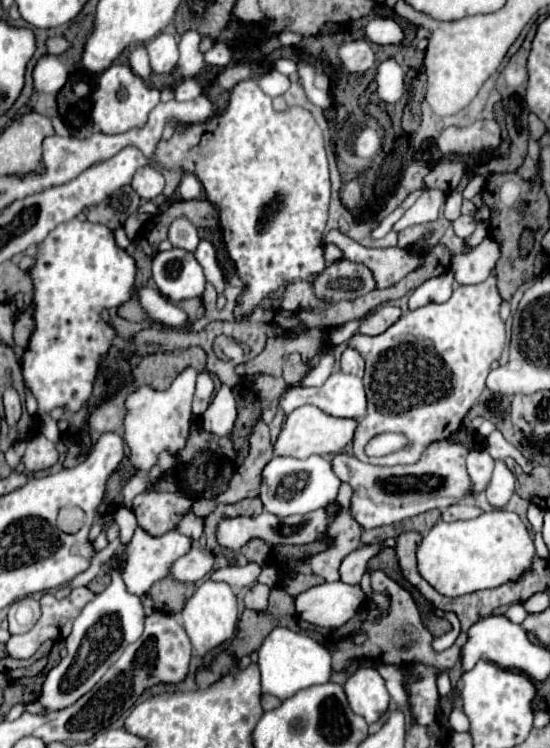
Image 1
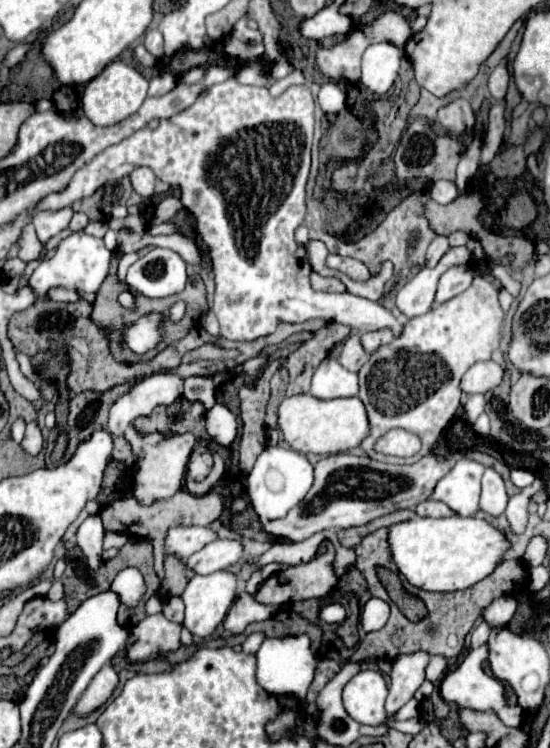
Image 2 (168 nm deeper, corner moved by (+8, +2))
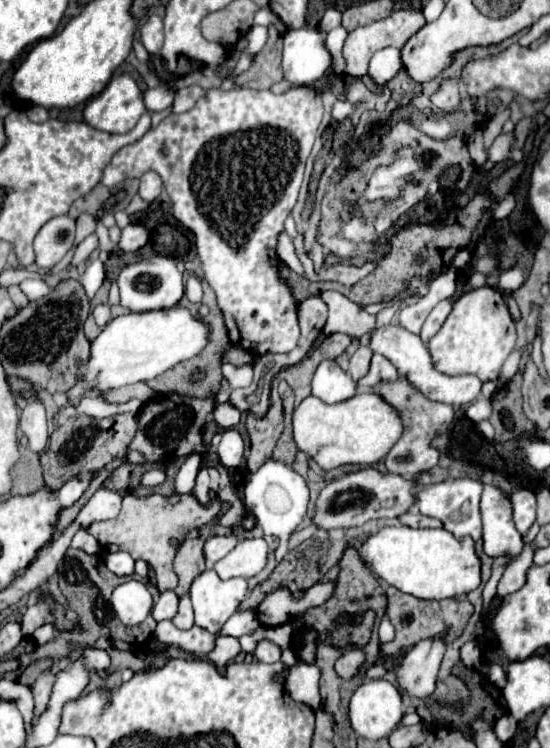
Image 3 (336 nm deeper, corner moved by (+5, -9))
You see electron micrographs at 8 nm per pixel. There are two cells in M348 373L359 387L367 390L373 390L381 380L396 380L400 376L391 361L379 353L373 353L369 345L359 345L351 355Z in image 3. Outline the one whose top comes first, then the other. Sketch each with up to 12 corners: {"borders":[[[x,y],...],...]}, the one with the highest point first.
{"borders":[[[359,345],[349,359],[356,383],[369,373],[373,351]],[[373,353],[369,373],[358,381],[373,390],[381,380],[396,380],[399,371],[389,359]]]}

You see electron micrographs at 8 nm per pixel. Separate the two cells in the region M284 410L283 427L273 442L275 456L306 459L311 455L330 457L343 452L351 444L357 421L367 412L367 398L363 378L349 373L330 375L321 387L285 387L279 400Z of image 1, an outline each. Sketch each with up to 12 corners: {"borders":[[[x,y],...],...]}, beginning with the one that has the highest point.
{"borders":[[[332,372],[321,387],[285,387],[285,416],[306,404],[332,418],[363,419],[363,378]],[[315,405],[285,416],[275,456],[330,457],[351,444],[357,422]]]}

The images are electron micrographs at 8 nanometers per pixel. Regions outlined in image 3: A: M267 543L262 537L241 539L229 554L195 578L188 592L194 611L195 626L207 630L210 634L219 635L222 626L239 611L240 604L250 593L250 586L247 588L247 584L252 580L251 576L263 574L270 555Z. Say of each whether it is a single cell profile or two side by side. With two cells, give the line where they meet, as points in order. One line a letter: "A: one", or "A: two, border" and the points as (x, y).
A: two, border (210, 568), (222, 579), (240, 576), (249, 581)

